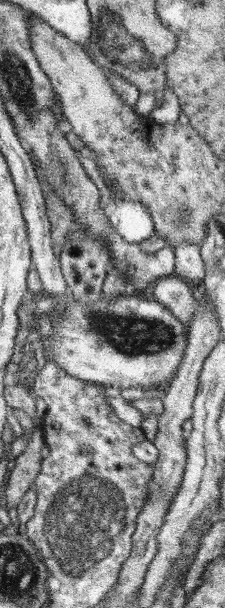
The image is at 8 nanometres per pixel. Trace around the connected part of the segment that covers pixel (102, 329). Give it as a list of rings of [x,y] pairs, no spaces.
[[[66,292],[65,298],[59,298],[56,317],[50,317],[47,312],[40,315],[39,313],[40,311],[37,311],[34,314],[37,315],[34,330],[41,334],[45,361],[53,361],[73,378],[97,383],[99,386],[120,389],[140,386],[143,391],[153,390],[161,385],[167,388],[181,364],[187,330],[184,330],[184,326],[165,307],[134,293],[128,292],[125,296],[111,300],[100,298],[95,300],[95,303],[81,304],[75,302],[73,296]]]

